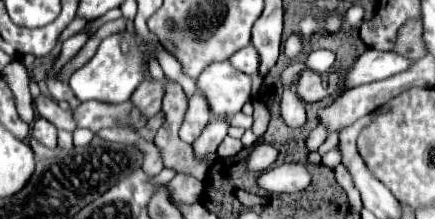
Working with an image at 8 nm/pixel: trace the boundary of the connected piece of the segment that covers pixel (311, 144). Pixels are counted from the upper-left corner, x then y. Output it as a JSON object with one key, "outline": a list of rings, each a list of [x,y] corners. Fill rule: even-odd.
{"outline":[[[320,125],[320,127],[316,127],[312,133],[310,133],[310,137],[306,139],[306,145],[308,145],[308,149],[310,151],[316,151],[324,141],[326,141],[326,137],[328,137],[328,127],[324,127],[324,125]]]}

